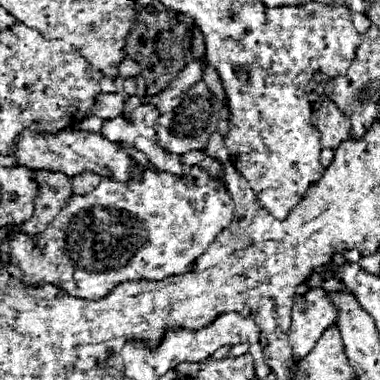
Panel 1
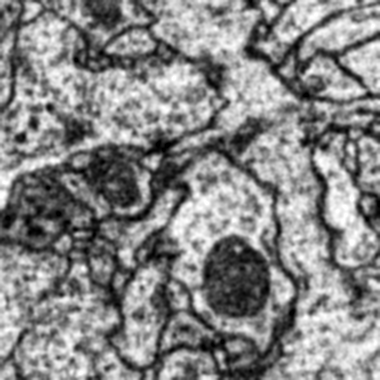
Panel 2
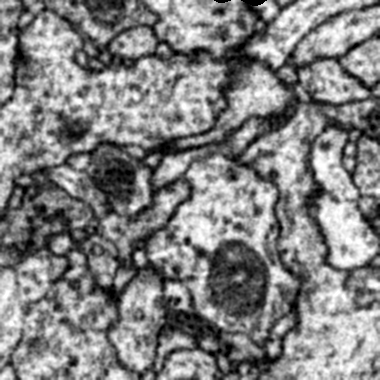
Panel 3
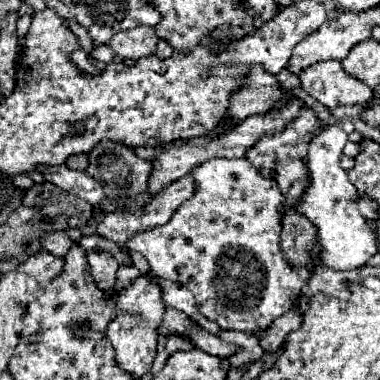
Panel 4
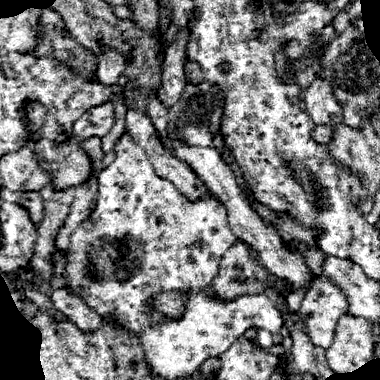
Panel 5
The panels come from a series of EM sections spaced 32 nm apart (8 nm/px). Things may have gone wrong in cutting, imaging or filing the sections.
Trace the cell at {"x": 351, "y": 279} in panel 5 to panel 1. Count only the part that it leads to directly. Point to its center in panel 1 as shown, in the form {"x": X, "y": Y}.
{"x": 357, "y": 330}

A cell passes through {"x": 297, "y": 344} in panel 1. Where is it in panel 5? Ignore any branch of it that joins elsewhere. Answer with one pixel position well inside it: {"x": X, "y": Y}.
{"x": 322, "y": 305}

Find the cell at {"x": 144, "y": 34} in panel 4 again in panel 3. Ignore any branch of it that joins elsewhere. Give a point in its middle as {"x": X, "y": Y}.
{"x": 140, "y": 41}

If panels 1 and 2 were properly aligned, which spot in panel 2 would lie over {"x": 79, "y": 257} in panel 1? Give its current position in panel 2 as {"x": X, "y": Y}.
{"x": 251, "y": 305}

